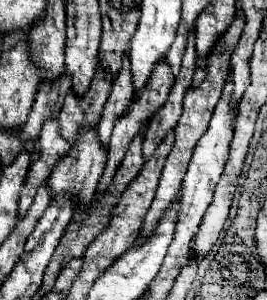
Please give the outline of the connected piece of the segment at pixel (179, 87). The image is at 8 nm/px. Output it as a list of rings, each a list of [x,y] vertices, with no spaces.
[[[191,31],[189,41],[187,41],[187,49],[185,49],[185,55],[183,55],[183,63],[181,63],[181,73],[179,73],[175,85],[171,87],[167,103],[161,107],[161,111],[153,117],[153,121],[147,127],[145,141],[143,141],[143,159],[145,161],[155,153],[155,149],[163,141],[163,137],[171,129],[175,129],[175,125],[181,117],[183,97],[185,97],[187,89],[191,87],[191,79],[193,79],[193,71],[195,71],[195,59],[197,59],[197,55],[195,55],[195,35]]]

